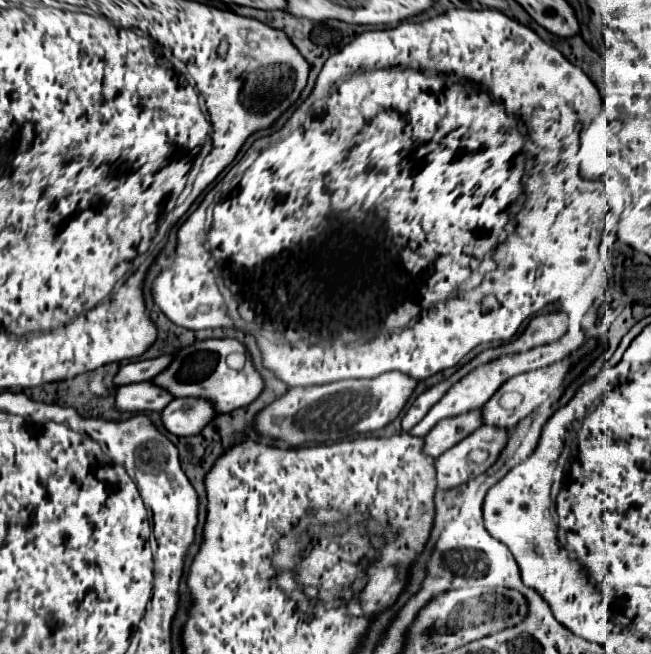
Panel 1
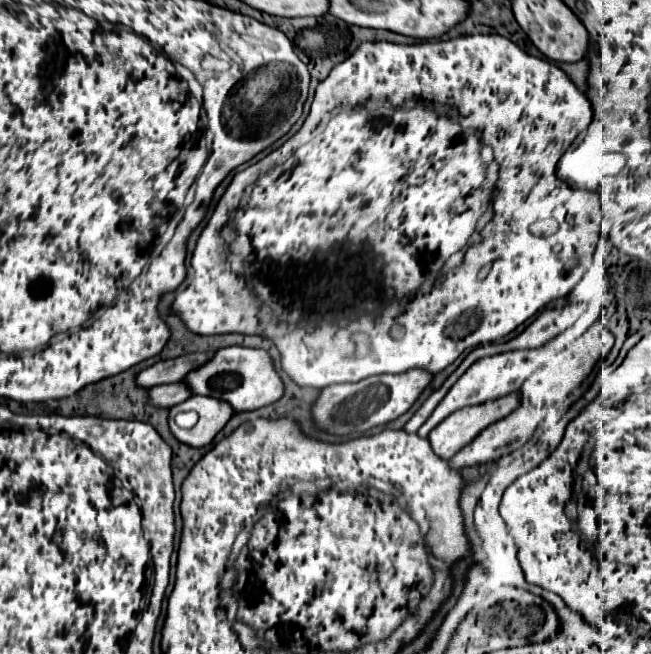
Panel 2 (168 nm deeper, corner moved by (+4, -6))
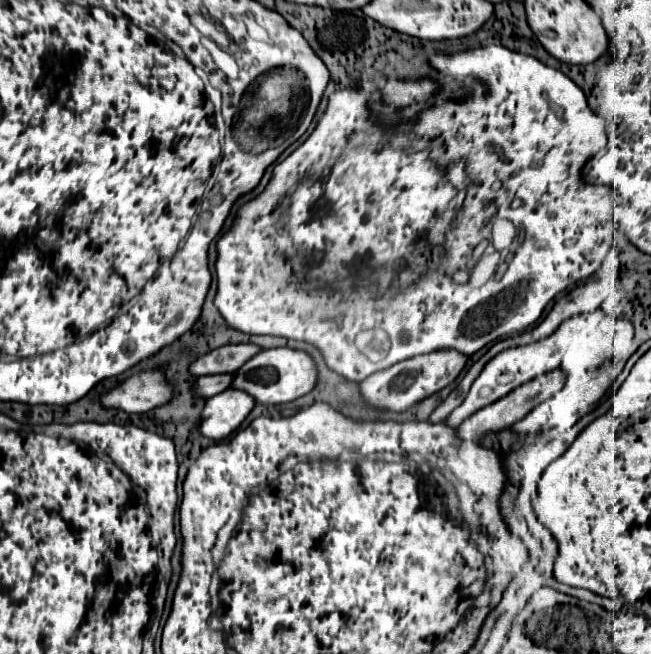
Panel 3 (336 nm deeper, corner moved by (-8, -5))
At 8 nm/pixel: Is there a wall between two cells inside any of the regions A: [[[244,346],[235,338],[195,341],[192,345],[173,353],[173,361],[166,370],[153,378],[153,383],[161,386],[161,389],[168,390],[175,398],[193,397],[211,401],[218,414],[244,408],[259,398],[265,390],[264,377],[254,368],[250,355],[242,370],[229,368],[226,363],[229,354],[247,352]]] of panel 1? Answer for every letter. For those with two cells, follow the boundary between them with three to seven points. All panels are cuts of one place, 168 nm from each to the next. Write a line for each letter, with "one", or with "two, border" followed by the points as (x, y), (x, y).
A: one

